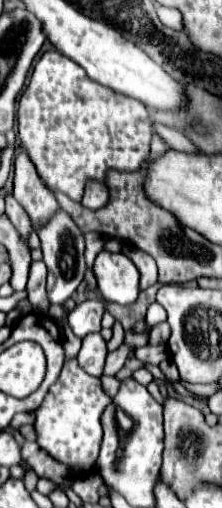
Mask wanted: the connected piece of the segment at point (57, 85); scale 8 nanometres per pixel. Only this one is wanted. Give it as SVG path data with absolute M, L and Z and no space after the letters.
M51 49L37 61L31 81L21 95L17 110L18 136L37 167L37 173L49 189L59 189L73 201L81 201L85 179L103 179L109 167L121 171L137 171L149 157L151 117L147 107L131 97L115 93L87 77L87 73L71 59Z

